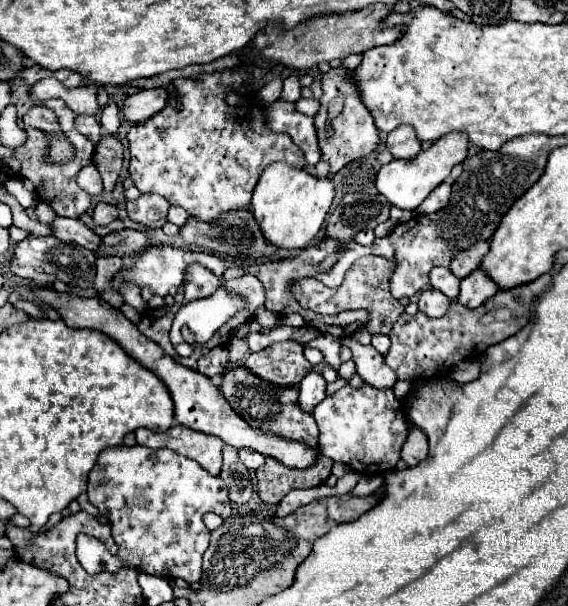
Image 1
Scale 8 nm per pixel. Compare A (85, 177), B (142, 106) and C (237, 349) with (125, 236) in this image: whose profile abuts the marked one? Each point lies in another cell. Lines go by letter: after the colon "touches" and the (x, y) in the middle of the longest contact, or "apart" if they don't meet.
A: apart
B: apart
C: apart

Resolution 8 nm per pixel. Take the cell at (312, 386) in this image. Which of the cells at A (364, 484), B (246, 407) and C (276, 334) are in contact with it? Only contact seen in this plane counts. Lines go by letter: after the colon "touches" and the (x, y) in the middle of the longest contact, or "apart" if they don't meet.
A: apart
B: touches (300, 402)
C: apart

